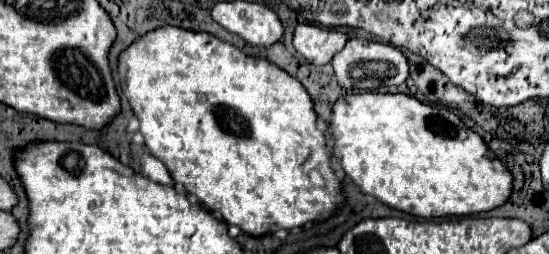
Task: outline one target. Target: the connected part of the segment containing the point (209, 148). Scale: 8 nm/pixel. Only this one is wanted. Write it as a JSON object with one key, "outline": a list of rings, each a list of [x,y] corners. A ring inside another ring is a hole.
{"outline":[[[161,26],[161,28],[155,28],[147,34],[139,36],[135,42],[131,42],[119,54],[119,66],[127,66],[123,94],[129,100],[135,116],[139,118],[139,132],[143,134],[145,146],[151,152],[151,156],[155,156],[157,160],[161,160],[167,166],[175,184],[183,186],[189,194],[197,196],[211,210],[219,210],[221,216],[225,218],[225,222],[237,224],[241,230],[251,232],[255,236],[261,236],[261,234],[273,232],[277,228],[289,230],[289,228],[295,228],[295,226],[303,226],[309,220],[313,220],[313,222],[315,220],[325,220],[343,202],[341,182],[335,178],[335,174],[329,166],[329,156],[327,156],[327,150],[325,150],[325,136],[315,126],[313,102],[311,102],[309,94],[305,92],[305,88],[301,86],[301,82],[295,80],[293,76],[289,76],[279,66],[267,62],[265,58],[245,56],[239,48],[235,48],[235,46],[231,46],[231,44],[211,36],[211,34],[183,30],[183,28],[177,28],[177,26]]]}

